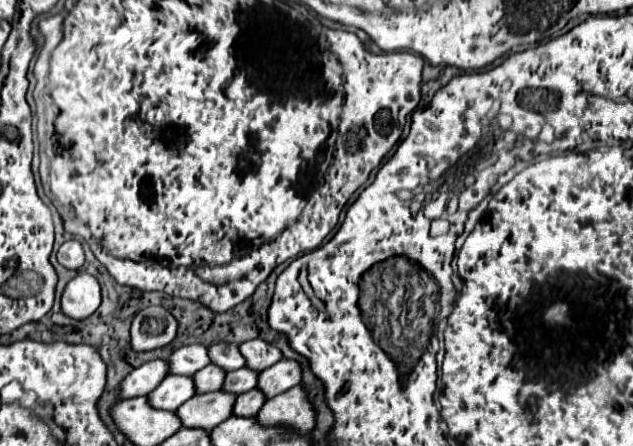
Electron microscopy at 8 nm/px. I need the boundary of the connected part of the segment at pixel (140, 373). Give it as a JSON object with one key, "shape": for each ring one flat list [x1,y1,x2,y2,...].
{"shape":[[151,360,135,368,121,386,121,396,123,398,135,398,135,396,147,396,163,378,169,376,169,366,167,360]]}

